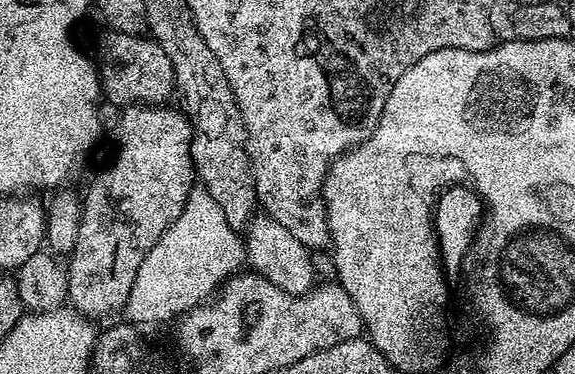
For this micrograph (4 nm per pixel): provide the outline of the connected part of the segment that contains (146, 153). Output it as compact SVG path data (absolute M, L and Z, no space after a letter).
M129 106L117 120L117 153L113 156L113 164L109 164L89 184L89 189L83 192L83 207L81 209L81 221L79 222L79 238L75 242L75 250L68 257L69 270L69 295L68 303L76 311L86 318L98 318L97 316L109 316L112 312L120 313L125 307L127 298L131 294L131 286L135 286L135 274L143 266L143 258L159 242L159 238L172 226L175 218L183 214L187 198L195 187L195 173L193 171L193 159L191 158L191 142L193 141L193 127L189 125L189 118L184 111L173 109L173 106Z

